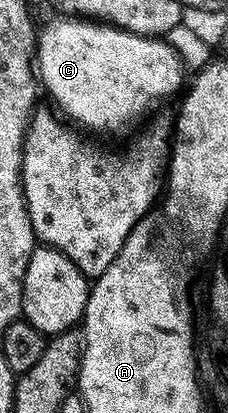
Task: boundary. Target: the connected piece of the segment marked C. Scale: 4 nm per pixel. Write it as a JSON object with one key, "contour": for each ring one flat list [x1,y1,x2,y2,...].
{"contour":[[59,19,52,20,44,29,39,29,34,68,43,91,45,88,49,98,57,104,55,107,59,115,67,118,73,125,81,124,92,132,120,132,123,128,138,123,159,100,181,91,186,69,167,39,139,36,112,24,91,19]]}

